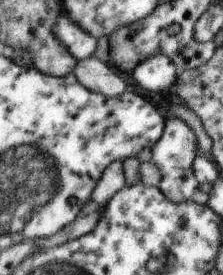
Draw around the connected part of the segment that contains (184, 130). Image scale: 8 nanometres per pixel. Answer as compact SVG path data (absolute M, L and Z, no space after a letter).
M175 116L166 119L166 127L162 129L161 137L150 147L150 162L157 167L160 173L159 183L156 185L161 193L172 202L178 204L191 200L198 183L194 178L193 161L199 150L193 131Z

